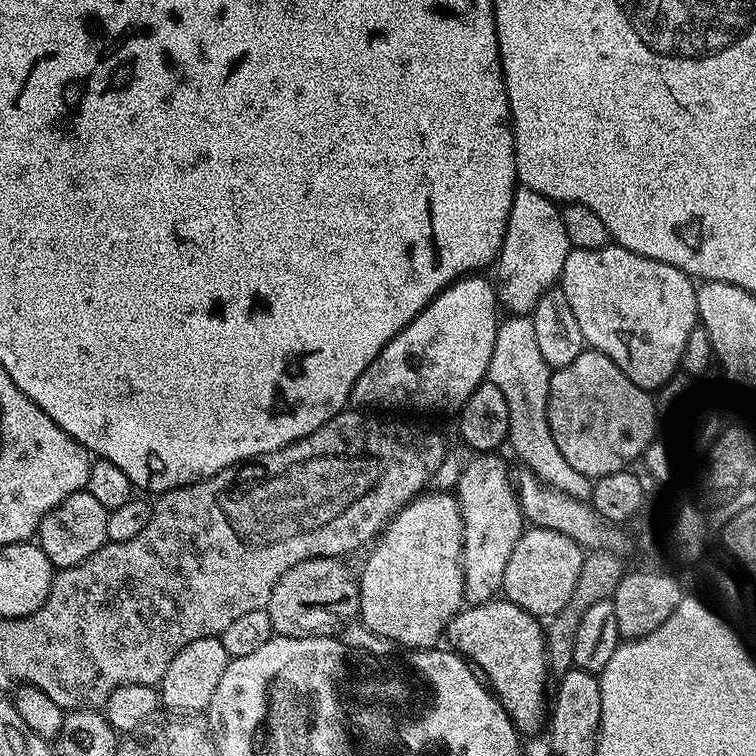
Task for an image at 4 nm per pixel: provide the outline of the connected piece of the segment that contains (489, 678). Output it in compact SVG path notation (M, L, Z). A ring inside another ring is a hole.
M493 598L485 604L465 606L457 612L446 629L446 640L465 660L478 669L479 675L486 681L497 700L504 707L504 713L512 719L517 733L536 732L546 724L546 700L544 704L544 687L548 684L550 673L548 659L544 653L544 628L541 621L522 610L514 602L503 598Z

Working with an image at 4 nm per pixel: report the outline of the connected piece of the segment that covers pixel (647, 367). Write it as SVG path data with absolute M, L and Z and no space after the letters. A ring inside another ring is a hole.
M619 246L598 250L572 248L562 266L558 287L565 292L566 301L574 312L585 345L591 351L606 354L634 386L645 390L657 390L680 368L682 350L686 350L686 338L690 330L698 326L696 314L697 285L673 264L640 256Z

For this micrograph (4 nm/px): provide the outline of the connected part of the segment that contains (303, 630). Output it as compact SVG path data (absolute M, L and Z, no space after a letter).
M323 556L322 558L310 558L306 562L298 562L298 566L290 566L282 578L270 590L270 602L267 612L270 614L270 626L277 636L331 636L339 633L340 624L348 626L359 617L360 614L360 585L357 577L348 573L345 561L340 558Z

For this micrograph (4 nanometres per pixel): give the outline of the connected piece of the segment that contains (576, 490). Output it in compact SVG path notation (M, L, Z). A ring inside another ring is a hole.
M509 315L499 321L494 338L494 354L490 354L490 366L487 379L502 390L506 398L506 407L510 410L507 447L516 451L523 467L532 472L544 484L575 500L591 497L593 481L578 474L554 442L548 425L548 391L553 371L548 368L541 351L538 350L534 334L534 322L531 315Z

